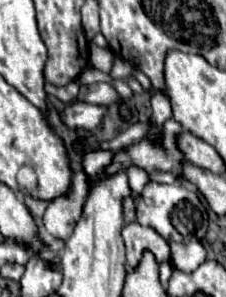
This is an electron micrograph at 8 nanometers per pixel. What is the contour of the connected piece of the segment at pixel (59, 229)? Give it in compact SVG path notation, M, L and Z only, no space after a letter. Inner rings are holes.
M83 170L75 172L67 194L55 198L45 210L43 226L51 236L67 240L73 234L73 228L83 214L83 206L89 198L91 188L93 188L91 178Z

